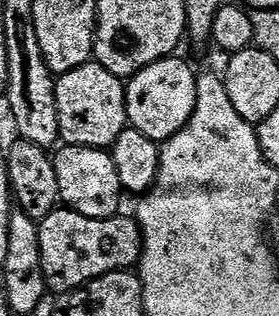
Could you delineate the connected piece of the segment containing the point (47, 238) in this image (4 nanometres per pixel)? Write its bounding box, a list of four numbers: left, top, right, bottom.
[41,209,143,297]

